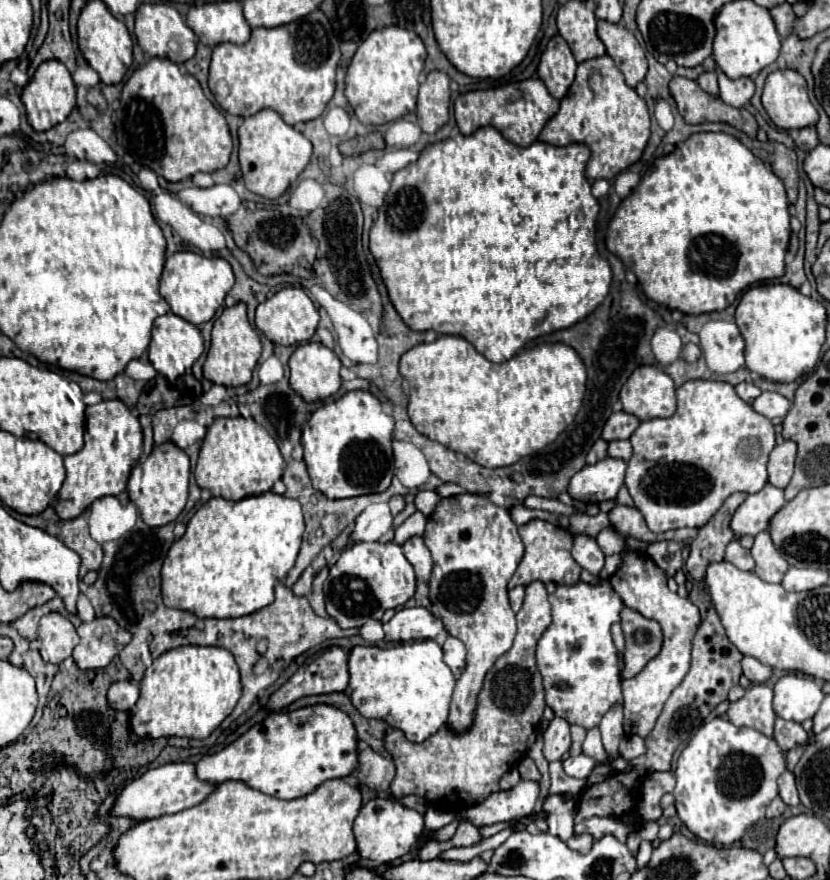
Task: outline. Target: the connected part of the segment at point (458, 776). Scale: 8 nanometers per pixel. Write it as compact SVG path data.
M540 581L526 587L526 599L516 613L516 621L518 633L514 645L486 673L470 729L456 733L444 725L436 735L422 743L408 741L400 729L392 729L386 735L384 747L396 765L396 777L390 785L390 795L394 799L420 795L438 809L460 813L462 809L482 803L490 793L500 791L500 777L528 751L528 737L538 729L538 721L546 707L542 675L536 667L534 653L538 639L550 625L552 617L548 593Z

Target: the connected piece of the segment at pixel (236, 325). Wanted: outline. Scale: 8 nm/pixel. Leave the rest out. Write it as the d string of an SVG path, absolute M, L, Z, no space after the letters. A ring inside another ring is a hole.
M236 303L234 307L226 307L222 311L222 315L214 321L214 327L212 327L212 345L210 345L210 351L204 361L204 377L208 381L212 381L216 385L224 385L224 387L248 385L260 353L262 353L260 337L248 323L246 305Z

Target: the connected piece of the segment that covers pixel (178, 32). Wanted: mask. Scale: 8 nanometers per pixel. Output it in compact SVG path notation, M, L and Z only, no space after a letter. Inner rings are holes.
M142 3L136 11L136 27L134 35L142 51L150 57L164 57L176 65L184 65L188 59L196 55L196 33L186 25L180 13L164 3Z

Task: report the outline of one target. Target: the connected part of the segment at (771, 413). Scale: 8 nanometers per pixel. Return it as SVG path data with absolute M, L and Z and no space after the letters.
M762 393L762 395L752 403L752 407L754 407L760 415L764 415L764 417L768 417L768 419L774 419L774 417L784 417L784 415L788 413L790 401L788 401L784 395L780 395L780 393Z

